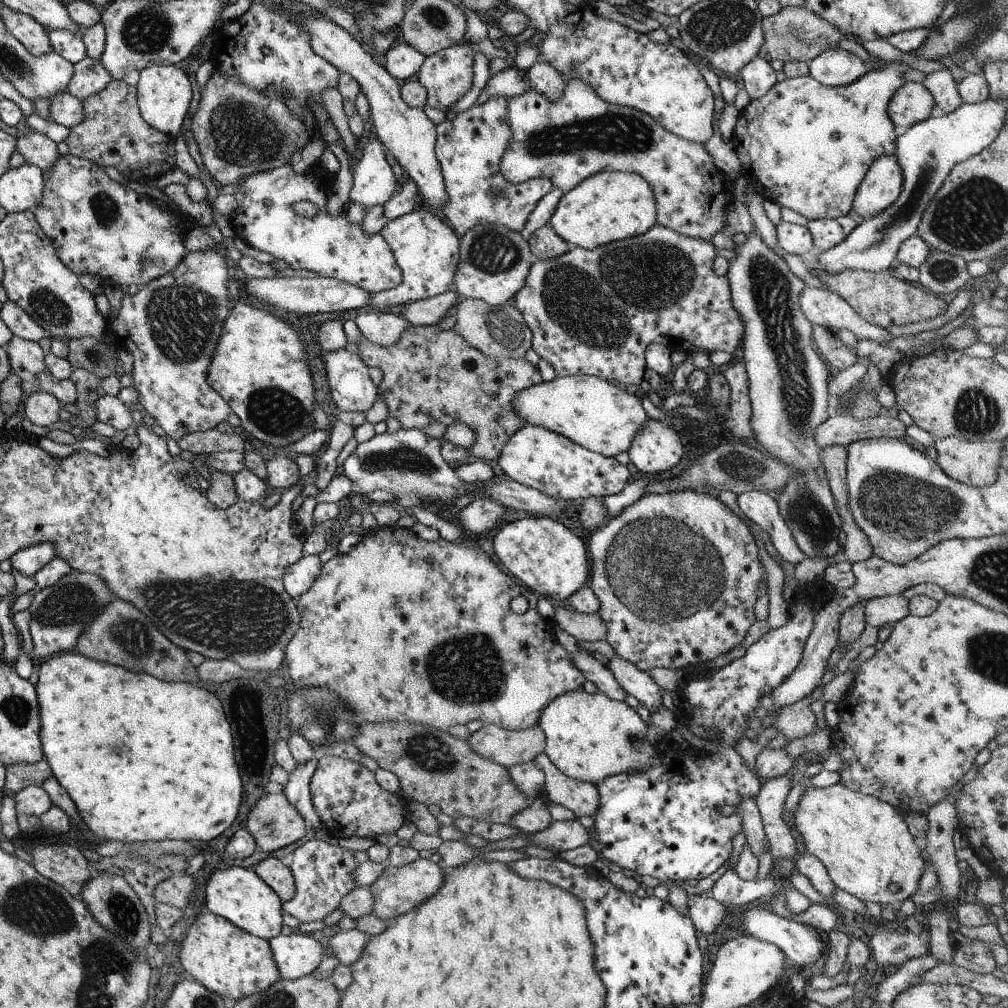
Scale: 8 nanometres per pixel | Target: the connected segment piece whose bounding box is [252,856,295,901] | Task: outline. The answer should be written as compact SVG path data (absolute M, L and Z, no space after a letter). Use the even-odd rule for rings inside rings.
M276 857L265 858L252 871L275 892L280 901L288 901L295 894L294 880L289 868Z

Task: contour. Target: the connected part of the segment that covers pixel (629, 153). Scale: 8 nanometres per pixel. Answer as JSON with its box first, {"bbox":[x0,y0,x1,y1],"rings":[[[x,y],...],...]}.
{"bbox":[500,80,734,242],"rings":[[[569,80],[564,83],[563,94],[557,98],[557,100],[545,100],[541,94],[537,94],[535,90],[529,88],[527,92],[523,92],[521,96],[507,97],[507,118],[505,118],[507,126],[509,126],[509,132],[511,132],[511,140],[505,148],[505,154],[500,160],[501,176],[509,182],[509,184],[521,184],[531,178],[547,178],[554,188],[566,192],[571,190],[574,186],[577,186],[578,182],[585,180],[593,174],[601,171],[627,171],[639,174],[641,178],[645,179],[645,182],[649,184],[650,189],[653,190],[653,200],[655,200],[655,218],[656,224],[665,226],[675,230],[677,234],[683,234],[683,236],[689,236],[691,238],[701,238],[701,240],[707,240],[710,242],[713,234],[717,234],[723,226],[725,226],[725,208],[734,200],[732,188],[730,186],[730,180],[711,162],[707,150],[703,148],[704,144],[688,141],[683,138],[679,138],[670,132],[667,132],[663,126],[659,126],[659,122],[655,122],[653,118],[649,118],[647,114],[643,114],[634,108],[627,108],[626,106],[613,106],[613,104],[607,104],[603,102],[591,86],[583,84],[581,80]]]}

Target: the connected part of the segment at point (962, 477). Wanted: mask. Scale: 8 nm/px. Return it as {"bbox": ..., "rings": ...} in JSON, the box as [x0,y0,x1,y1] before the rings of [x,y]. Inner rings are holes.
{"bbox":[934,436,1005,488],"rings":[[[948,436],[941,440],[934,441],[934,449],[936,450],[937,466],[943,474],[946,474],[951,480],[974,486],[975,488],[985,488],[991,486],[997,478],[997,467],[999,466],[999,454],[1003,448],[1005,440],[993,442],[985,441],[964,441],[954,436]]]}

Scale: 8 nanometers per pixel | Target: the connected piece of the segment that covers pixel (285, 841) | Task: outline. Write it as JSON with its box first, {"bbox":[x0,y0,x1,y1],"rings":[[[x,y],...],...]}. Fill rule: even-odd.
{"bbox":[245,793,307,854],"rings":[[[263,793],[247,814],[245,826],[256,848],[267,854],[297,842],[307,828],[301,815],[281,793]]]}

